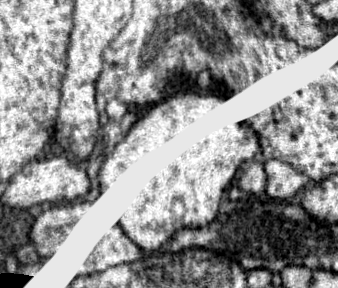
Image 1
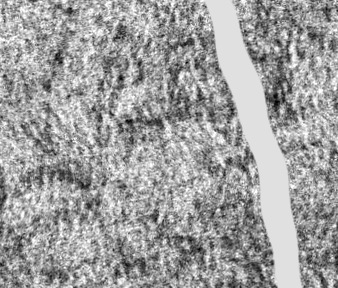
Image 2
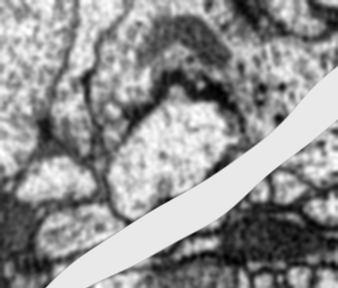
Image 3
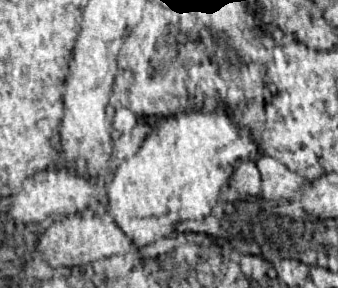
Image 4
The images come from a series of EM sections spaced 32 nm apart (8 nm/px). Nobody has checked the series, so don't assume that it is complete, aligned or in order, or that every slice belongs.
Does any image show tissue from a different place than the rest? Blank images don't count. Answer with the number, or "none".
none

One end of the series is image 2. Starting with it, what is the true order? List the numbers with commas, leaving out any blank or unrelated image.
2, 4, 1, 3

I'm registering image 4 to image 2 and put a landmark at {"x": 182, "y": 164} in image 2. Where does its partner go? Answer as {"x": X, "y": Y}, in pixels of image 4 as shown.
{"x": 191, "y": 161}

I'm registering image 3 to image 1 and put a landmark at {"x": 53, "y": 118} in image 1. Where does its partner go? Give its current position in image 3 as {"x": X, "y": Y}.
{"x": 43, "y": 114}

